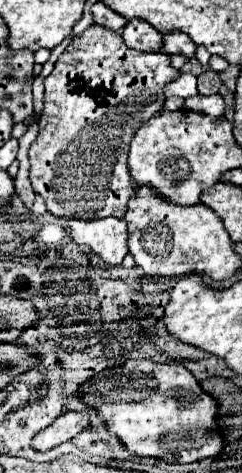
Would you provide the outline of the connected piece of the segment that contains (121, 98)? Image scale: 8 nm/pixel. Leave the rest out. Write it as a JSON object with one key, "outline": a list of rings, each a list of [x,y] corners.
{"outline":[[[89,26],[81,36],[77,36],[71,46],[59,56],[53,72],[45,78],[45,106],[43,106],[43,114],[39,120],[39,134],[37,140],[31,144],[29,148],[29,160],[31,160],[31,184],[33,190],[45,200],[47,210],[53,216],[63,216],[63,218],[77,218],[77,220],[95,220],[95,218],[105,218],[105,216],[115,216],[115,218],[123,218],[127,212],[127,202],[133,196],[133,184],[129,178],[129,170],[127,170],[127,154],[129,154],[129,144],[135,136],[135,132],[153,116],[161,114],[163,110],[163,102],[165,102],[165,94],[163,94],[163,86],[167,82],[171,82],[173,78],[177,78],[179,70],[175,70],[169,62],[167,54],[141,54],[137,50],[131,50],[125,46],[123,38],[119,38],[117,32],[105,30],[101,26]]]}

